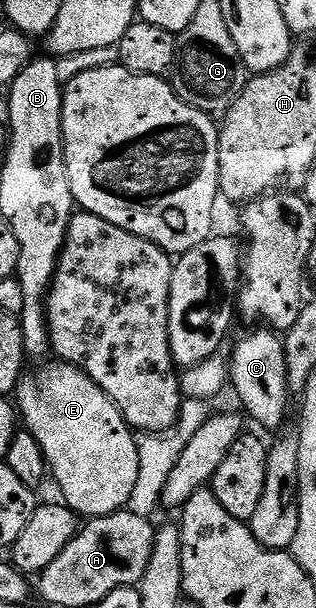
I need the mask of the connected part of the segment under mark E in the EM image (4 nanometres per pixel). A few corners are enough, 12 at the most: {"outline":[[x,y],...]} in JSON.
{"outline":[[77,365],[18,383],[16,409],[79,518],[135,496],[135,430]]}

